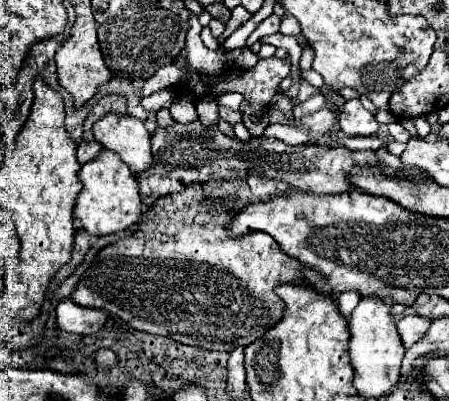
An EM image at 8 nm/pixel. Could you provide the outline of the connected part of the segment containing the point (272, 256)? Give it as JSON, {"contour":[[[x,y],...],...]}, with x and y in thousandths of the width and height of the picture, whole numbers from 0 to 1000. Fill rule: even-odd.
{"contour":[[[425,461],[403,481],[367,486],[345,501],[345,511],[318,531],[310,581],[238,611],[216,631],[198,671],[180,686],[158,746],[180,766],[225,771],[238,786],[261,791],[287,820],[385,840],[385,850],[452,870],[519,875],[523,865],[550,865],[586,840],[630,786],[635,756],[608,721],[630,706],[675,701],[670,656],[626,631],[621,611],[595,581],[514,596],[501,581],[501,561],[523,531],[519,506],[506,501],[506,521],[474,521],[448,476],[452,461]]]}

